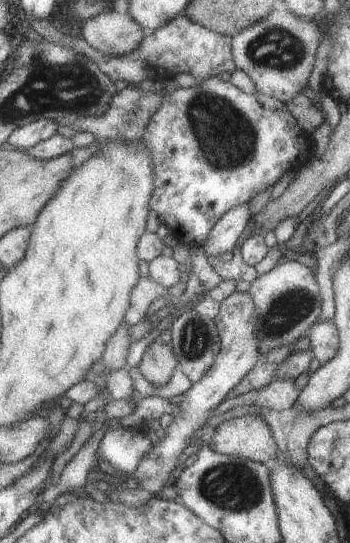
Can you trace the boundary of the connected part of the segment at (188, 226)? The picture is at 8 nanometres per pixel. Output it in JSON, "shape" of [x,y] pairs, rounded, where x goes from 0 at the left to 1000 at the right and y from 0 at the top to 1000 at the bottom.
{"shape":[[[629,140],[586,145],[563,160],[469,169],[471,190],[414,247],[414,262],[443,291],[446,343],[431,381],[514,448],[583,453],[594,433],[666,383],[711,374],[740,354],[783,343],[817,317],[849,317],[897,287],[891,247],[863,243],[863,230],[831,201],[789,179],[711,173]]]}

